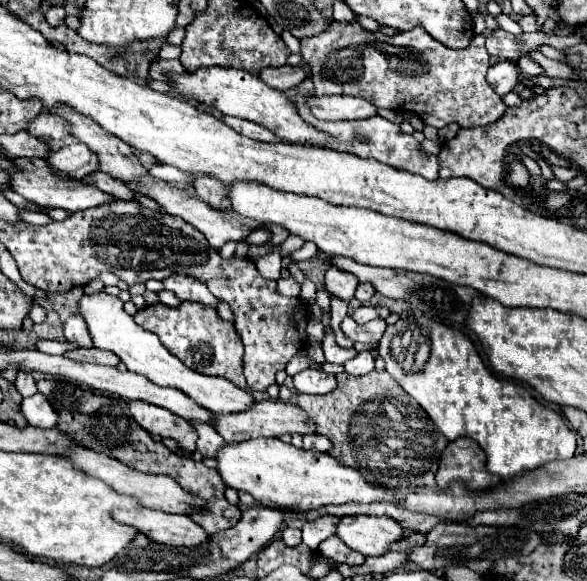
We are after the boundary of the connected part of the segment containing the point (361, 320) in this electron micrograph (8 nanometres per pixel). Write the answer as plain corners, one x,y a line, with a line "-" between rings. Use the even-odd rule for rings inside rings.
360,305
356,311
354,311
354,315
352,315
352,319
358,323
358,325
364,325
364,323
368,323
368,321
372,321
372,319
376,319
376,317
380,317
380,319
386,319
390,315
390,311
386,309
386,307
372,307
372,305

